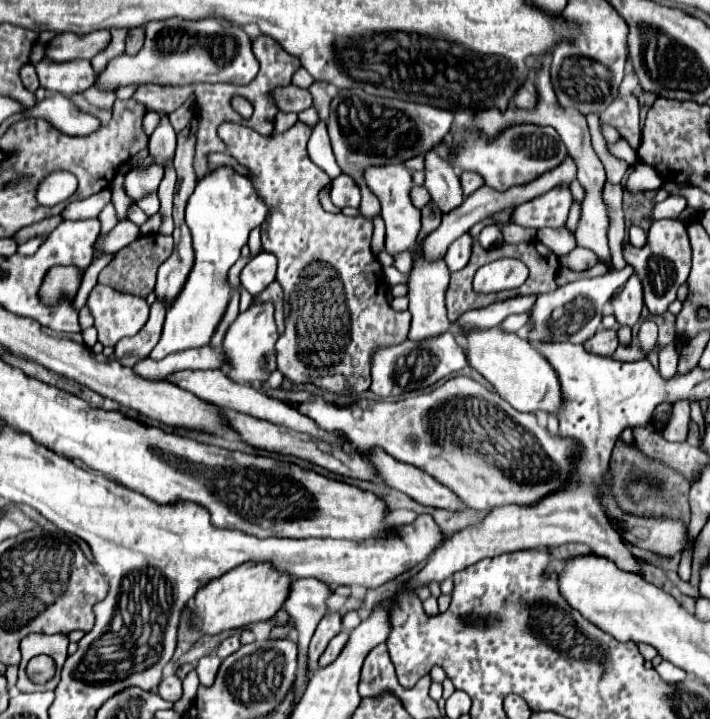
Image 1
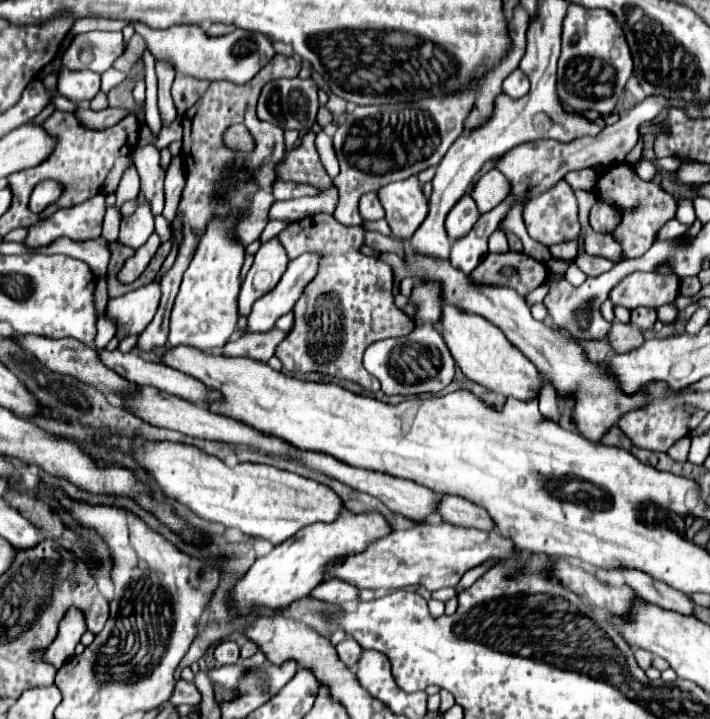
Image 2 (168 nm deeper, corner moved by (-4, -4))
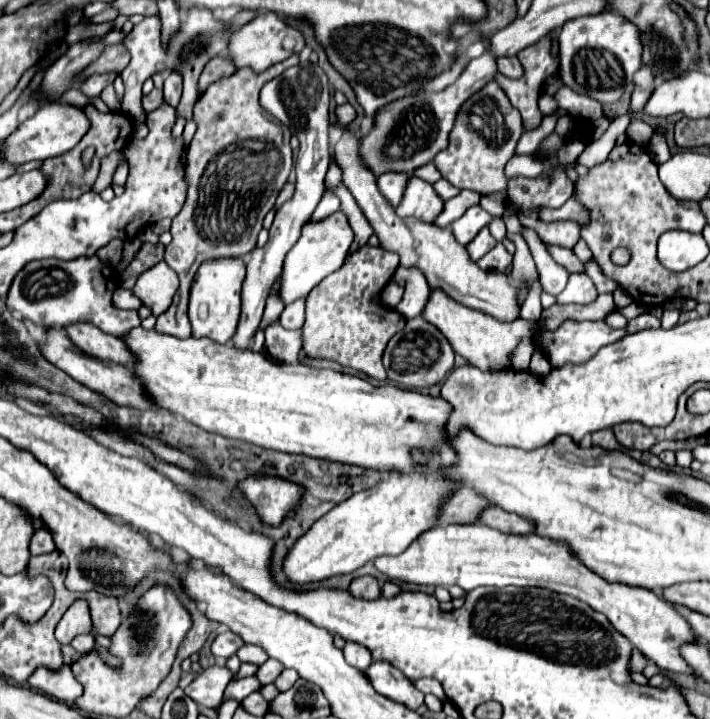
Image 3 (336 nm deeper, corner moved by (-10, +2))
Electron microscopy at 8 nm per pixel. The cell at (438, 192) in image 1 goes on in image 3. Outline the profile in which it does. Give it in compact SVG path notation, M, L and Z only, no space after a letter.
M472 206L466 210L466 214L462 218L458 218L456 222L452 222L452 232L456 236L456 242L460 244L470 244L474 240L474 236L492 222L492 216L488 212L484 212L480 206Z

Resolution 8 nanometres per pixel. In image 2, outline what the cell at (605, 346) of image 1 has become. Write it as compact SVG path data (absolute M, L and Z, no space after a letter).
M614 322L610 334L606 336L606 342L612 346L614 354L624 354L624 352L636 350L638 346L642 346L644 338L642 338L642 330L628 326L628 324Z

